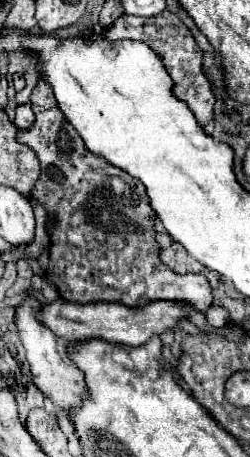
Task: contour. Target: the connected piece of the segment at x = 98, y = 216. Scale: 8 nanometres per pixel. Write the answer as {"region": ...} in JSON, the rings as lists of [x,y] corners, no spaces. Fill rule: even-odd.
{"region":[[[38,81],[36,89],[32,91],[32,101],[30,101],[30,105],[32,105],[32,111],[36,113],[36,121],[34,121],[34,125],[28,127],[28,129],[18,129],[16,141],[28,145],[30,149],[34,149],[34,153],[38,155],[40,165],[42,165],[42,173],[40,173],[40,177],[38,177],[38,181],[36,181],[32,193],[30,193],[30,199],[36,201],[38,205],[42,205],[42,207],[46,209],[46,213],[52,213],[52,215],[54,215],[54,223],[50,225],[50,241],[52,241],[52,245],[50,245],[50,263],[48,263],[48,269],[46,269],[46,277],[48,277],[48,281],[54,283],[54,287],[58,289],[58,295],[60,295],[62,299],[66,299],[66,301],[72,301],[72,303],[116,301],[116,303],[126,305],[126,307],[142,307],[142,305],[146,305],[146,303],[150,303],[150,301],[154,301],[154,299],[182,299],[182,301],[188,301],[188,303],[196,305],[198,309],[208,309],[208,307],[212,305],[214,297],[212,297],[212,287],[210,287],[208,279],[206,279],[202,273],[200,273],[200,275],[178,275],[178,273],[174,273],[174,271],[170,271],[168,267],[162,265],[162,261],[160,261],[160,257],[158,257],[158,251],[160,251],[160,249],[158,249],[158,243],[156,243],[156,239],[154,239],[154,219],[156,219],[156,217],[154,217],[154,211],[150,209],[150,203],[148,203],[148,199],[146,199],[144,185],[142,185],[140,181],[134,181],[128,173],[124,173],[124,171],[120,171],[120,169],[114,169],[114,167],[106,165],[100,157],[94,157],[92,153],[88,153],[88,149],[84,147],[84,143],[82,143],[82,139],[78,137],[78,133],[74,133],[74,127],[72,127],[72,125],[62,117],[62,113],[58,111],[58,105],[56,105],[56,101],[54,101],[54,95],[52,95],[50,85],[46,85],[44,81]]]}

